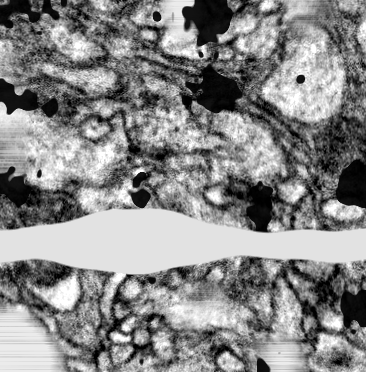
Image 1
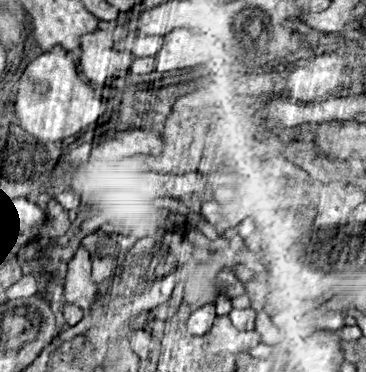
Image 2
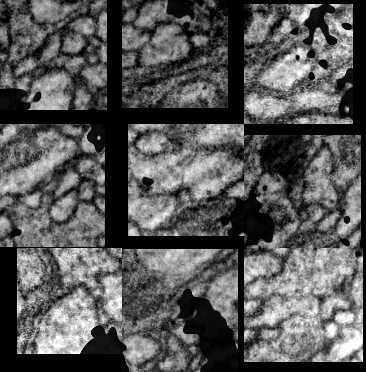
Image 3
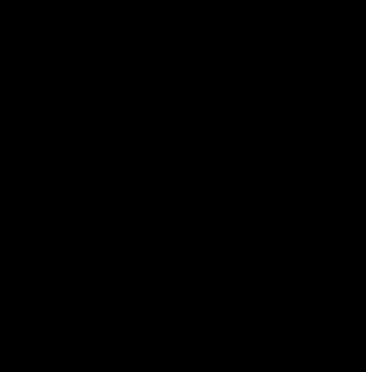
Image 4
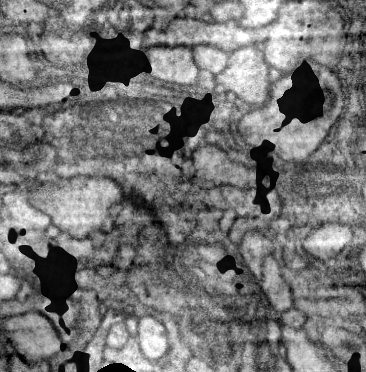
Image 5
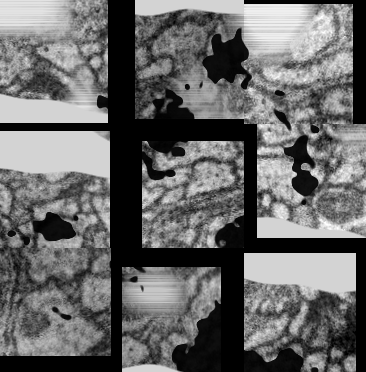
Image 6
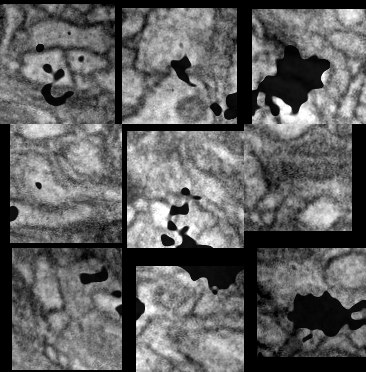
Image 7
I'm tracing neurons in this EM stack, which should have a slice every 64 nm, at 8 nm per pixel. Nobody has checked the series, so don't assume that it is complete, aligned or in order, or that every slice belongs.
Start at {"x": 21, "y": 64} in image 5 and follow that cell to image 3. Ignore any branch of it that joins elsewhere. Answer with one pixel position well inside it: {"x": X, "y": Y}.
{"x": 287, "y": 69}

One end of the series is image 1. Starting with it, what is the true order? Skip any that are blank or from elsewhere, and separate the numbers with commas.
1, 3, 2, 6, 7, 5

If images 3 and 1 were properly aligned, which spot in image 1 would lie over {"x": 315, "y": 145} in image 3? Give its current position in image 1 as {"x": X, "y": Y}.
{"x": 289, "y": 274}

